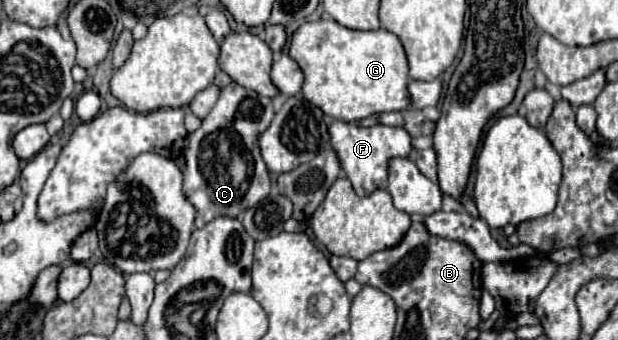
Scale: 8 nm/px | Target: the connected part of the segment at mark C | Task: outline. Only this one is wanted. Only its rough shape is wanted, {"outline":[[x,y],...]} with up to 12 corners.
{"outline":[[237,83],[189,135],[197,229],[269,195],[271,99]]}

